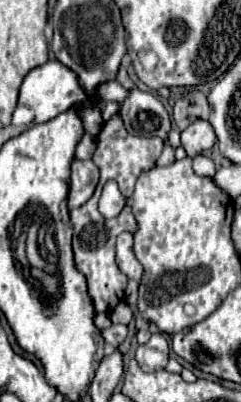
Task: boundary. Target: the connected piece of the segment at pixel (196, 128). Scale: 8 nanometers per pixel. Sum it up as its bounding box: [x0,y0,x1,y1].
[181,121,215,157]

